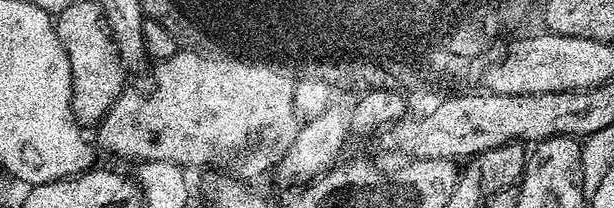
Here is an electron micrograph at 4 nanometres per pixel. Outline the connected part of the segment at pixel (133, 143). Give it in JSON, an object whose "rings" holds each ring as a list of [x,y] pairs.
{"rings":[[[179,51],[172,57],[159,61],[155,66],[157,68],[152,72],[152,85],[146,90],[132,88],[132,86],[125,87],[114,102],[112,109],[105,114],[104,119],[95,129],[95,132],[97,131],[95,143],[97,145],[100,143],[106,151],[113,152],[114,155],[121,156],[124,160],[136,160],[135,162],[149,160],[150,162],[170,162],[181,166],[193,164],[196,168],[209,164],[210,167],[220,168],[216,170],[223,170],[241,181],[252,182],[248,180],[262,175],[263,172],[271,173],[277,167],[272,160],[279,164],[295,143],[296,136],[302,127],[302,120],[296,113],[294,89],[288,87],[288,80],[284,80],[284,76],[280,76],[280,72],[272,72],[272,68],[244,68],[244,64],[216,64],[216,60],[200,60],[200,56],[182,56]]]}

